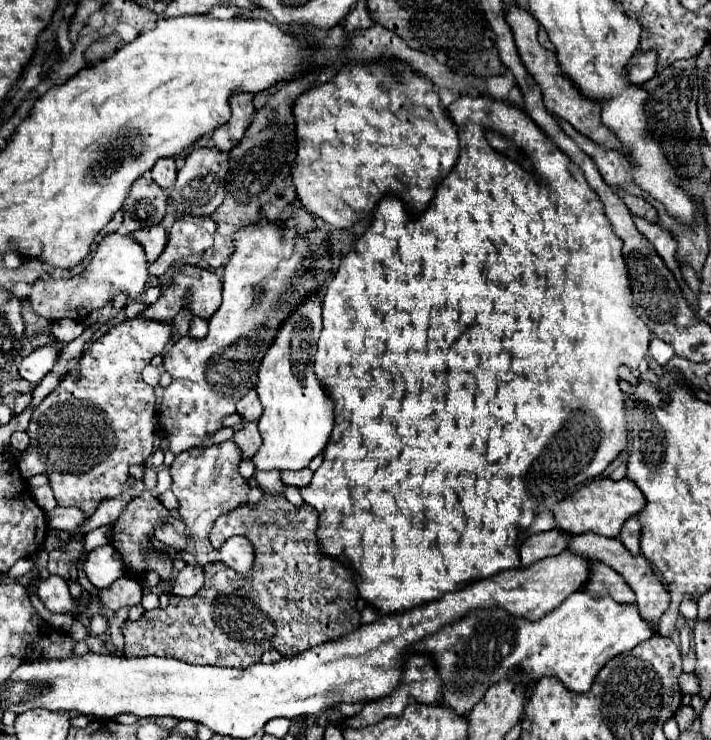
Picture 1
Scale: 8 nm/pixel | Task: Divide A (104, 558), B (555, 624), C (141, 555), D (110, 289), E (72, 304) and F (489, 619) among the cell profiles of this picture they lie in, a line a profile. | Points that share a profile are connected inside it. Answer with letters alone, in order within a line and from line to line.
A
B F
C
D E

